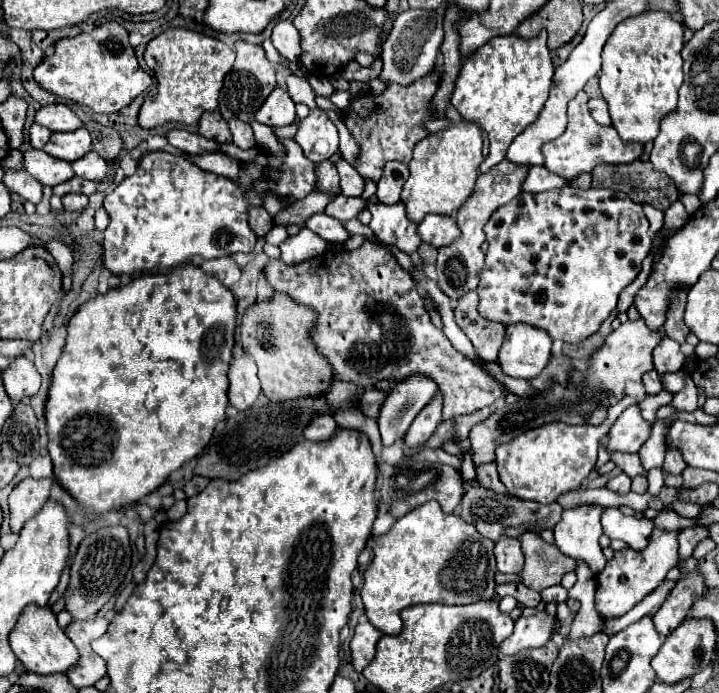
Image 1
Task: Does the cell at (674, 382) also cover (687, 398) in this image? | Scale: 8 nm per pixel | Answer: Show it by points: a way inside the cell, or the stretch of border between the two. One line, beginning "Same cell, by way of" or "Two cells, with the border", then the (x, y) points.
Two cells, with the border (674, 396), (677, 393), (680, 393), (685, 388), (687, 375)

